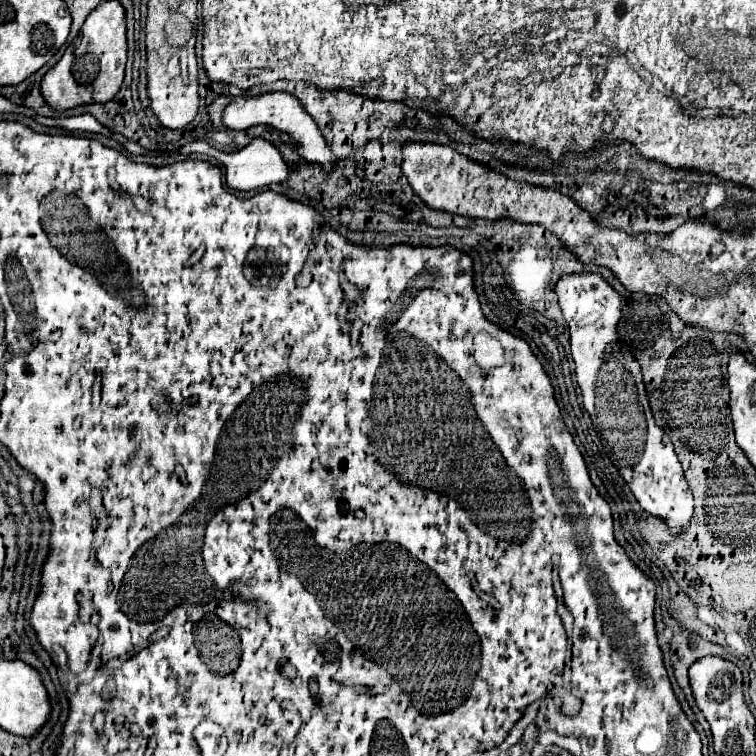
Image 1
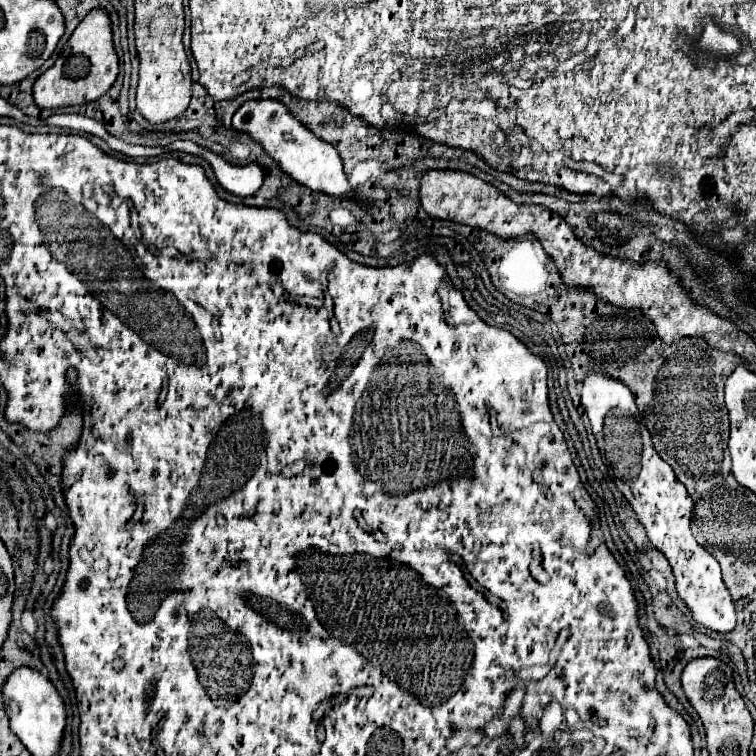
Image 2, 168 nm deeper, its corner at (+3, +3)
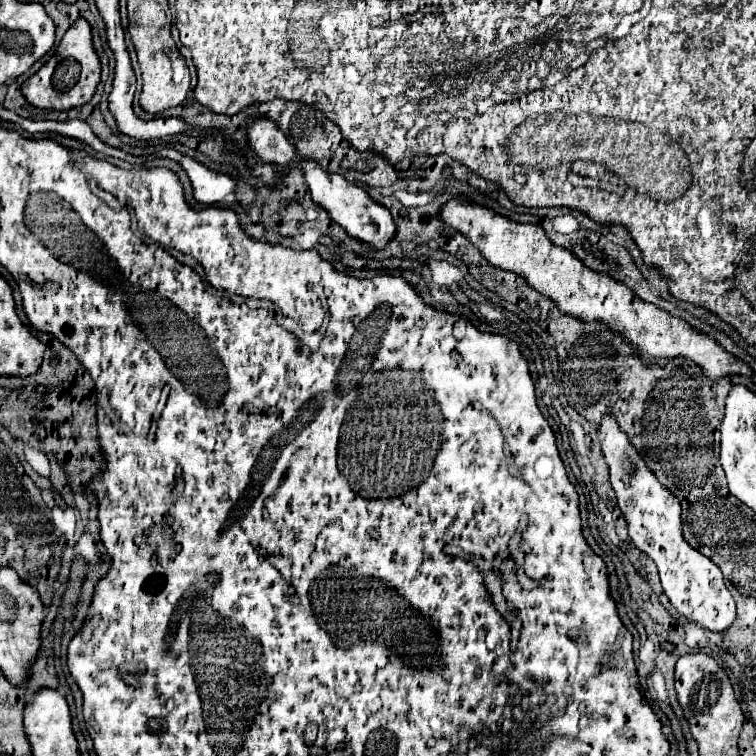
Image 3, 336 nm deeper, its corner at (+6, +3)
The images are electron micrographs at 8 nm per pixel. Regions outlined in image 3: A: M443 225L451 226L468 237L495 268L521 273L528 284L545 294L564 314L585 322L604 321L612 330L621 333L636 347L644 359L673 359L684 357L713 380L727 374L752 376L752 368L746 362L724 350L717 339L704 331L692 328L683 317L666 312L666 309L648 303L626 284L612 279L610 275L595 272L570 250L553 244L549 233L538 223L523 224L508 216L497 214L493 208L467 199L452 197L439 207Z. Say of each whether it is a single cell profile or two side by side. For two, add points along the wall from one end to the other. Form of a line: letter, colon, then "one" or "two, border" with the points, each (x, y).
A: one

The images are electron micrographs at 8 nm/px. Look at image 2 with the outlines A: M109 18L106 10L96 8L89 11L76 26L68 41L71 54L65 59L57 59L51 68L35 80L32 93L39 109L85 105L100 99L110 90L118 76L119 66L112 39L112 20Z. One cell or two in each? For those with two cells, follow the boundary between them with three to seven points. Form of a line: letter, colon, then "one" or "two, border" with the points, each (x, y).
A: one

